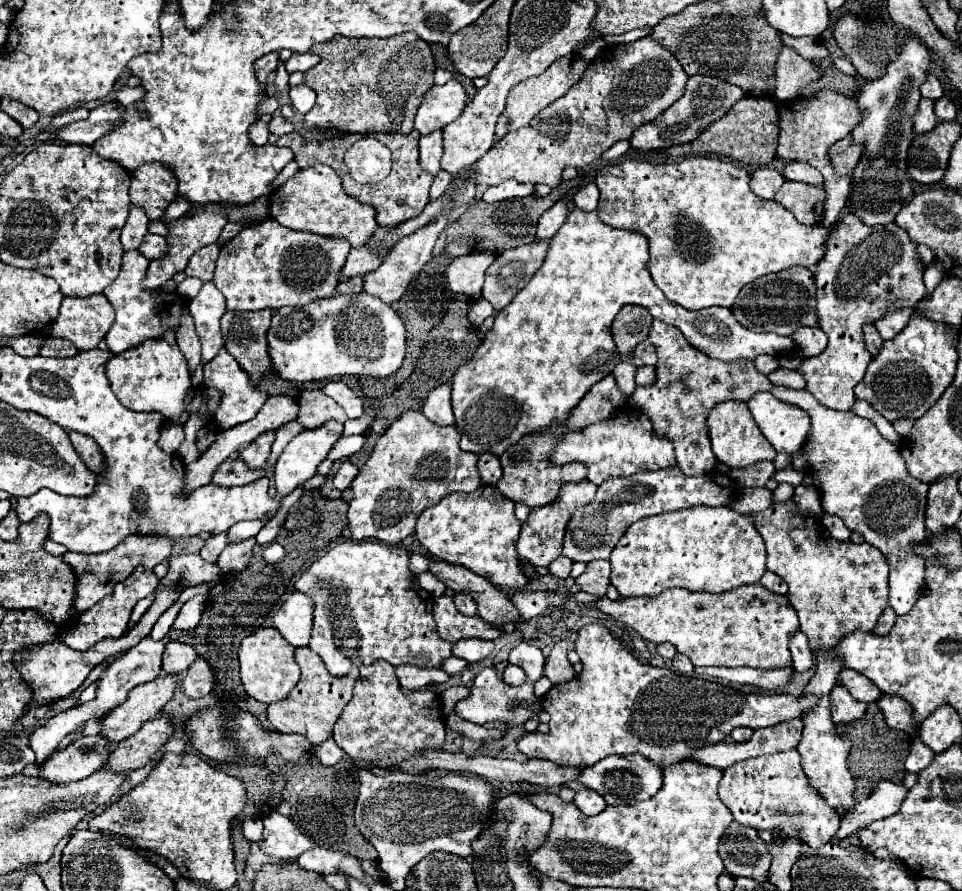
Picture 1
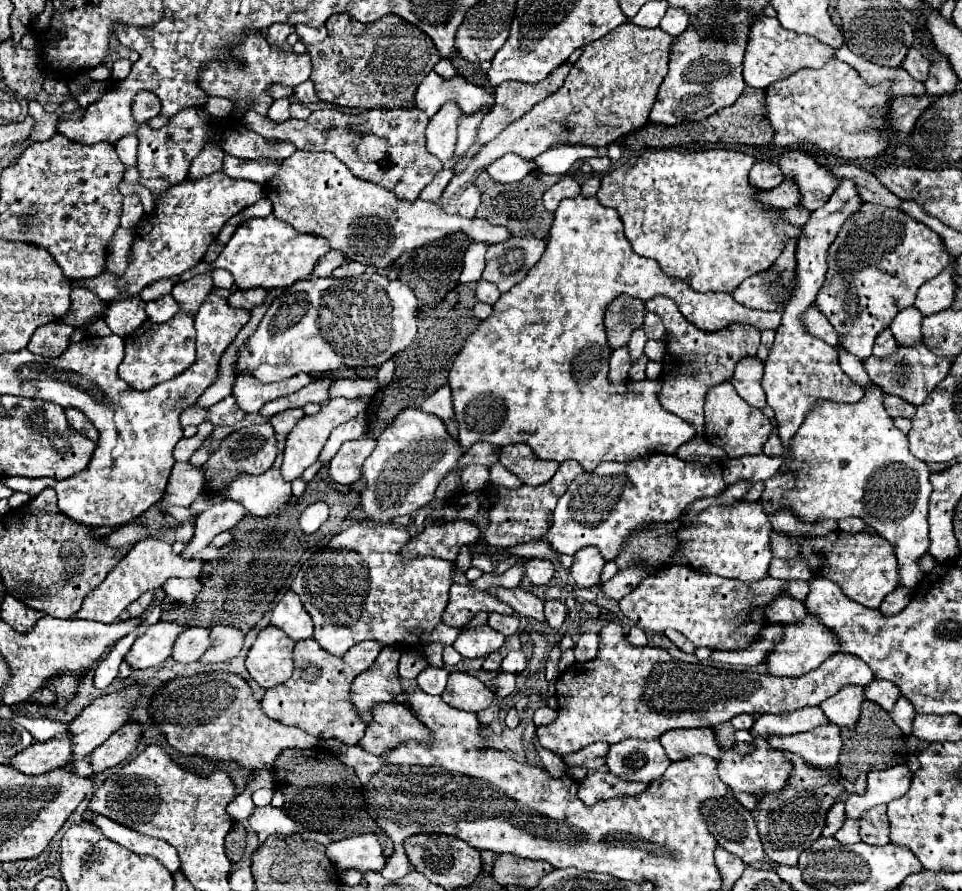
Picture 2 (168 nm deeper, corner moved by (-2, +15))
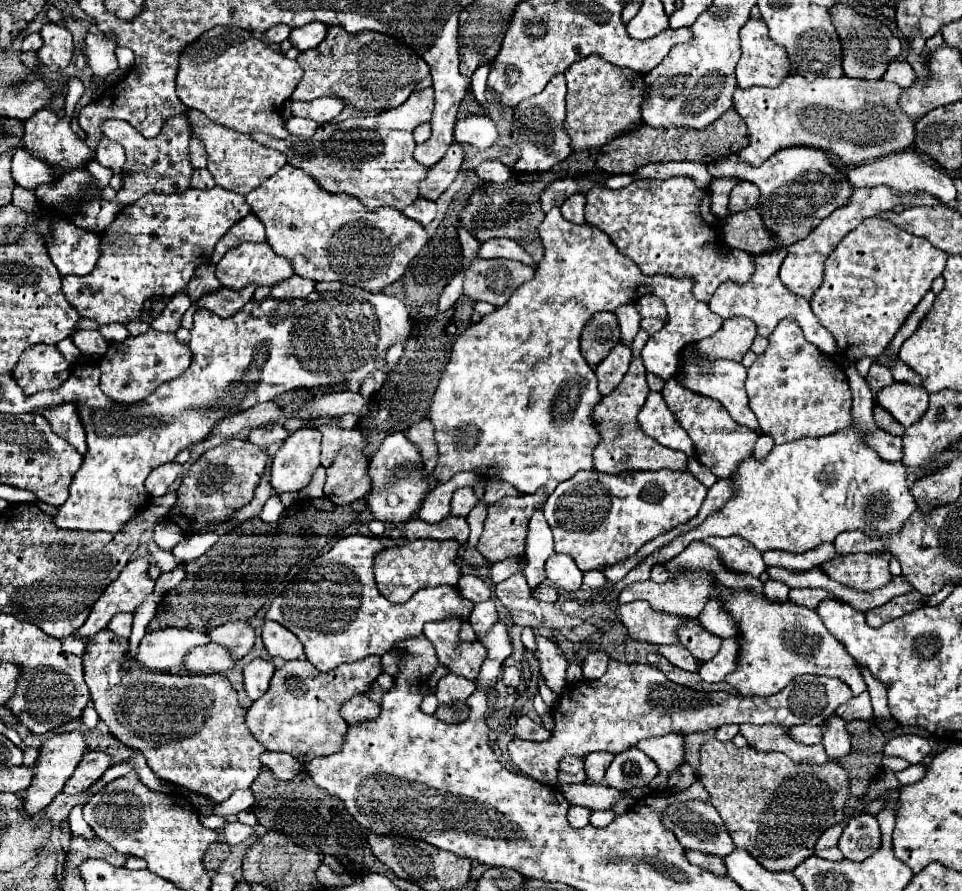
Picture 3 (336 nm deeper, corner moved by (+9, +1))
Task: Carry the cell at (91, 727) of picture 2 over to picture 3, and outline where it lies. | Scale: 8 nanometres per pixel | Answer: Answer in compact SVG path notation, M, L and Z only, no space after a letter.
M78 730L54 734L52 738L44 740L44 744L40 748L38 762L36 762L36 770L34 770L34 782L24 792L24 802L26 802L26 812L28 814L40 814L54 800L54 796L58 792L62 792L64 784L74 774L74 768L78 766L78 762L82 760L82 756L84 756L86 750L88 750L86 734L84 732L78 732Z

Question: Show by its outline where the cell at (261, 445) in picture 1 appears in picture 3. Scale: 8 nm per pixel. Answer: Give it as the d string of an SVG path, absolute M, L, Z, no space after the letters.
M238 438L204 452L182 478L178 502L168 512L168 520L176 522L184 534L194 534L208 522L222 522L254 498L254 490L264 474L266 460L268 456L260 446Z

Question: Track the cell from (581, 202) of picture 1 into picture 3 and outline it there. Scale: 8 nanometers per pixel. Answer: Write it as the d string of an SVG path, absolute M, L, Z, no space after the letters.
M580 192L572 194L572 196L560 206L562 216L564 216L566 220L570 220L570 222L576 222L576 224L586 222L586 220L584 220L584 204L586 204L586 196L584 196L584 194L580 194Z

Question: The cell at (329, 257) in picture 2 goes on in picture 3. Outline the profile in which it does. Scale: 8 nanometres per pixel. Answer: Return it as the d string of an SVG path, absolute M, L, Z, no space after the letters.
M292 276L290 280L274 286L270 296L274 296L274 298L306 298L312 290L314 290L314 282L300 278L300 276Z

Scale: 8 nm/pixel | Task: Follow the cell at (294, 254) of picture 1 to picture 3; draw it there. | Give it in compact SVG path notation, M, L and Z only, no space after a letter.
M244 242L242 246L228 250L216 266L216 278L220 280L220 284L224 288L230 288L230 290L242 290L244 286L250 286L250 284L272 288L272 286L278 286L278 282L284 282L290 276L294 276L294 268L290 266L290 260L274 254L274 250L270 250L268 242L262 242L262 244Z

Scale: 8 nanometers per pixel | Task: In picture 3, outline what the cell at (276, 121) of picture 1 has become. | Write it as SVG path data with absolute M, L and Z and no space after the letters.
M292 116L290 120L286 120L286 130L294 136L300 136L300 138L308 138L314 134L314 130L318 128L318 124L314 120L308 120L308 118L296 118Z

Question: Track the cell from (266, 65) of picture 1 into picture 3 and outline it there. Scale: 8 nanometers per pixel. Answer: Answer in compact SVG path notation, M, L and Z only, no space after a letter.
M278 24L278 26L274 26L274 28L270 28L270 30L264 32L264 40L270 46L274 46L274 44L280 44L280 42L288 40L288 34L290 34L290 28L284 26L284 24Z

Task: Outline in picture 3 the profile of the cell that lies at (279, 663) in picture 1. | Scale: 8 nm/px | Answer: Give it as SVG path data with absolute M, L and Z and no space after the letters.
M256 658L244 666L242 676L246 684L246 694L250 700L258 700L268 690L274 670L276 666L270 660L262 660L262 658Z

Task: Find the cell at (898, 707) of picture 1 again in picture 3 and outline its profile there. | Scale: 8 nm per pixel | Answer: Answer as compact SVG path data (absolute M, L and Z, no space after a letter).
M862 692L860 696L850 698L846 704L836 708L836 714L842 720L872 720L872 704L870 704L870 694Z

